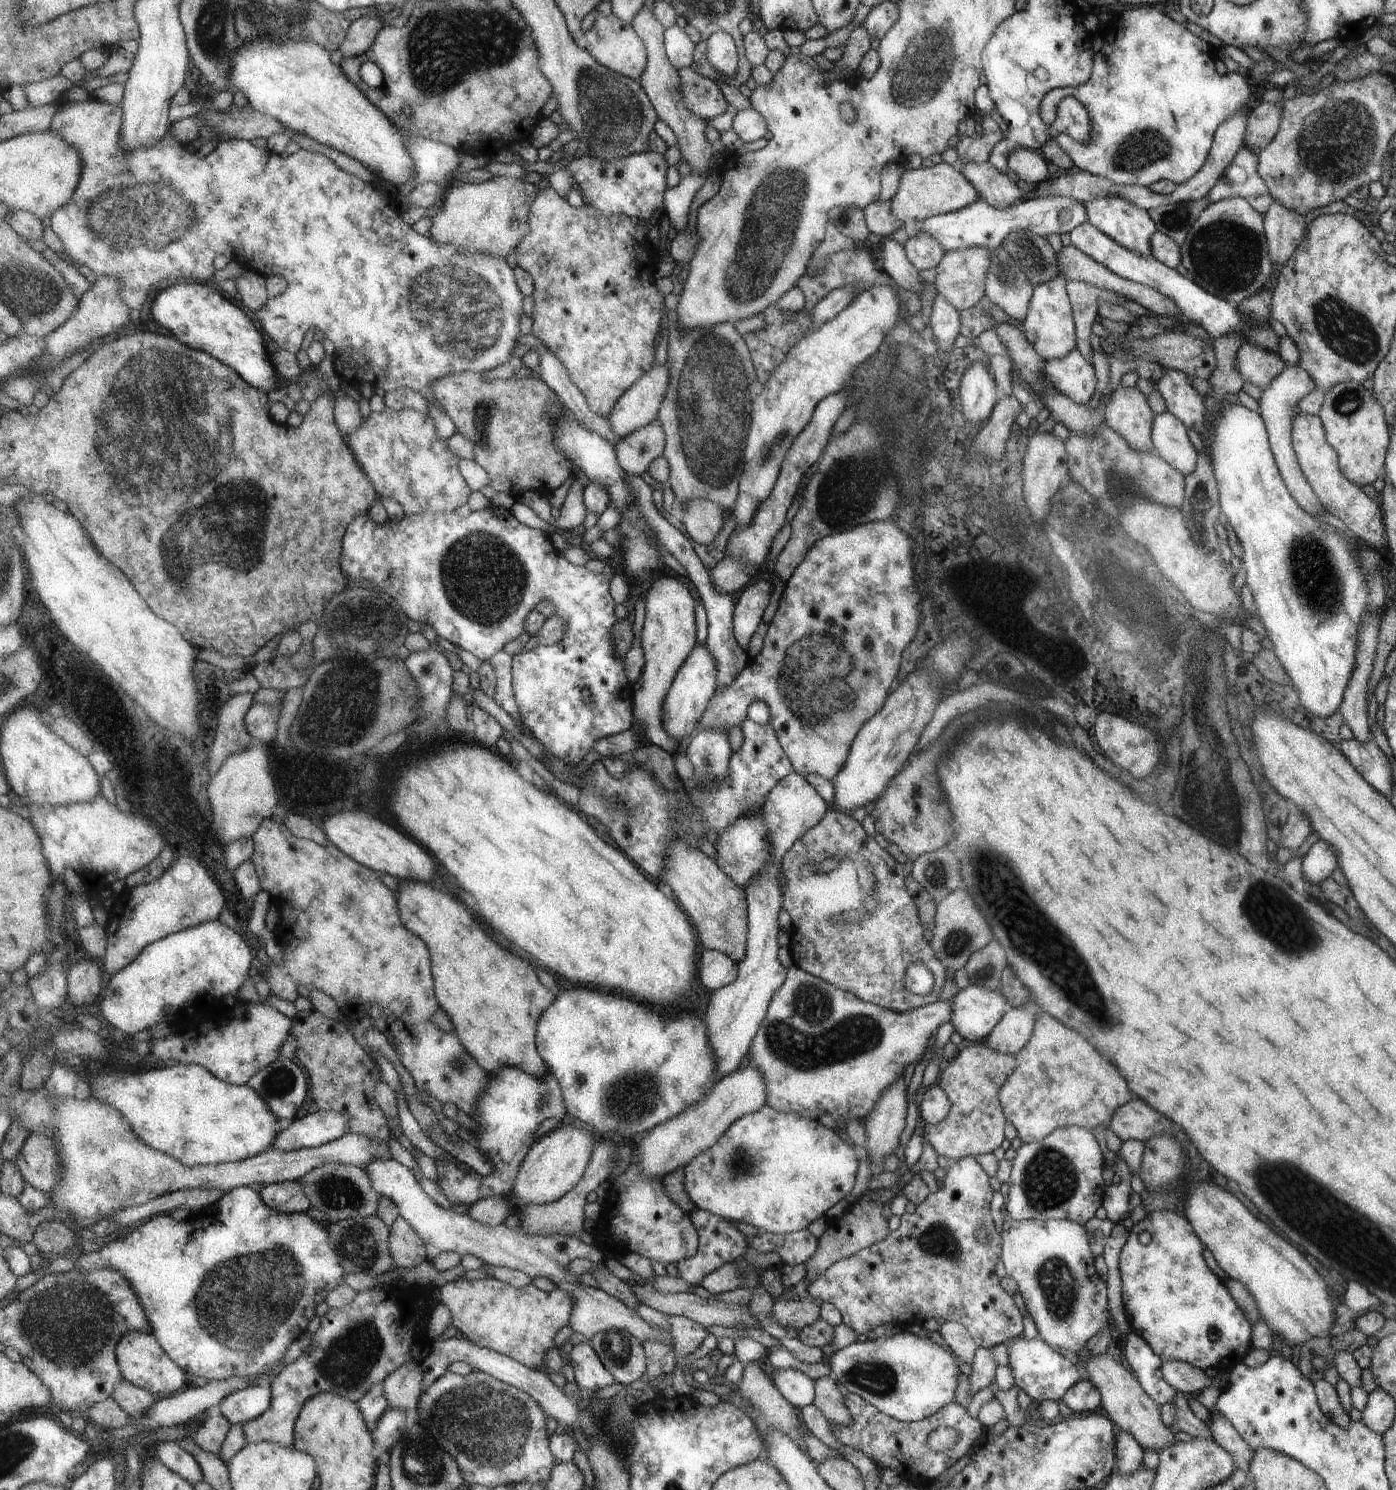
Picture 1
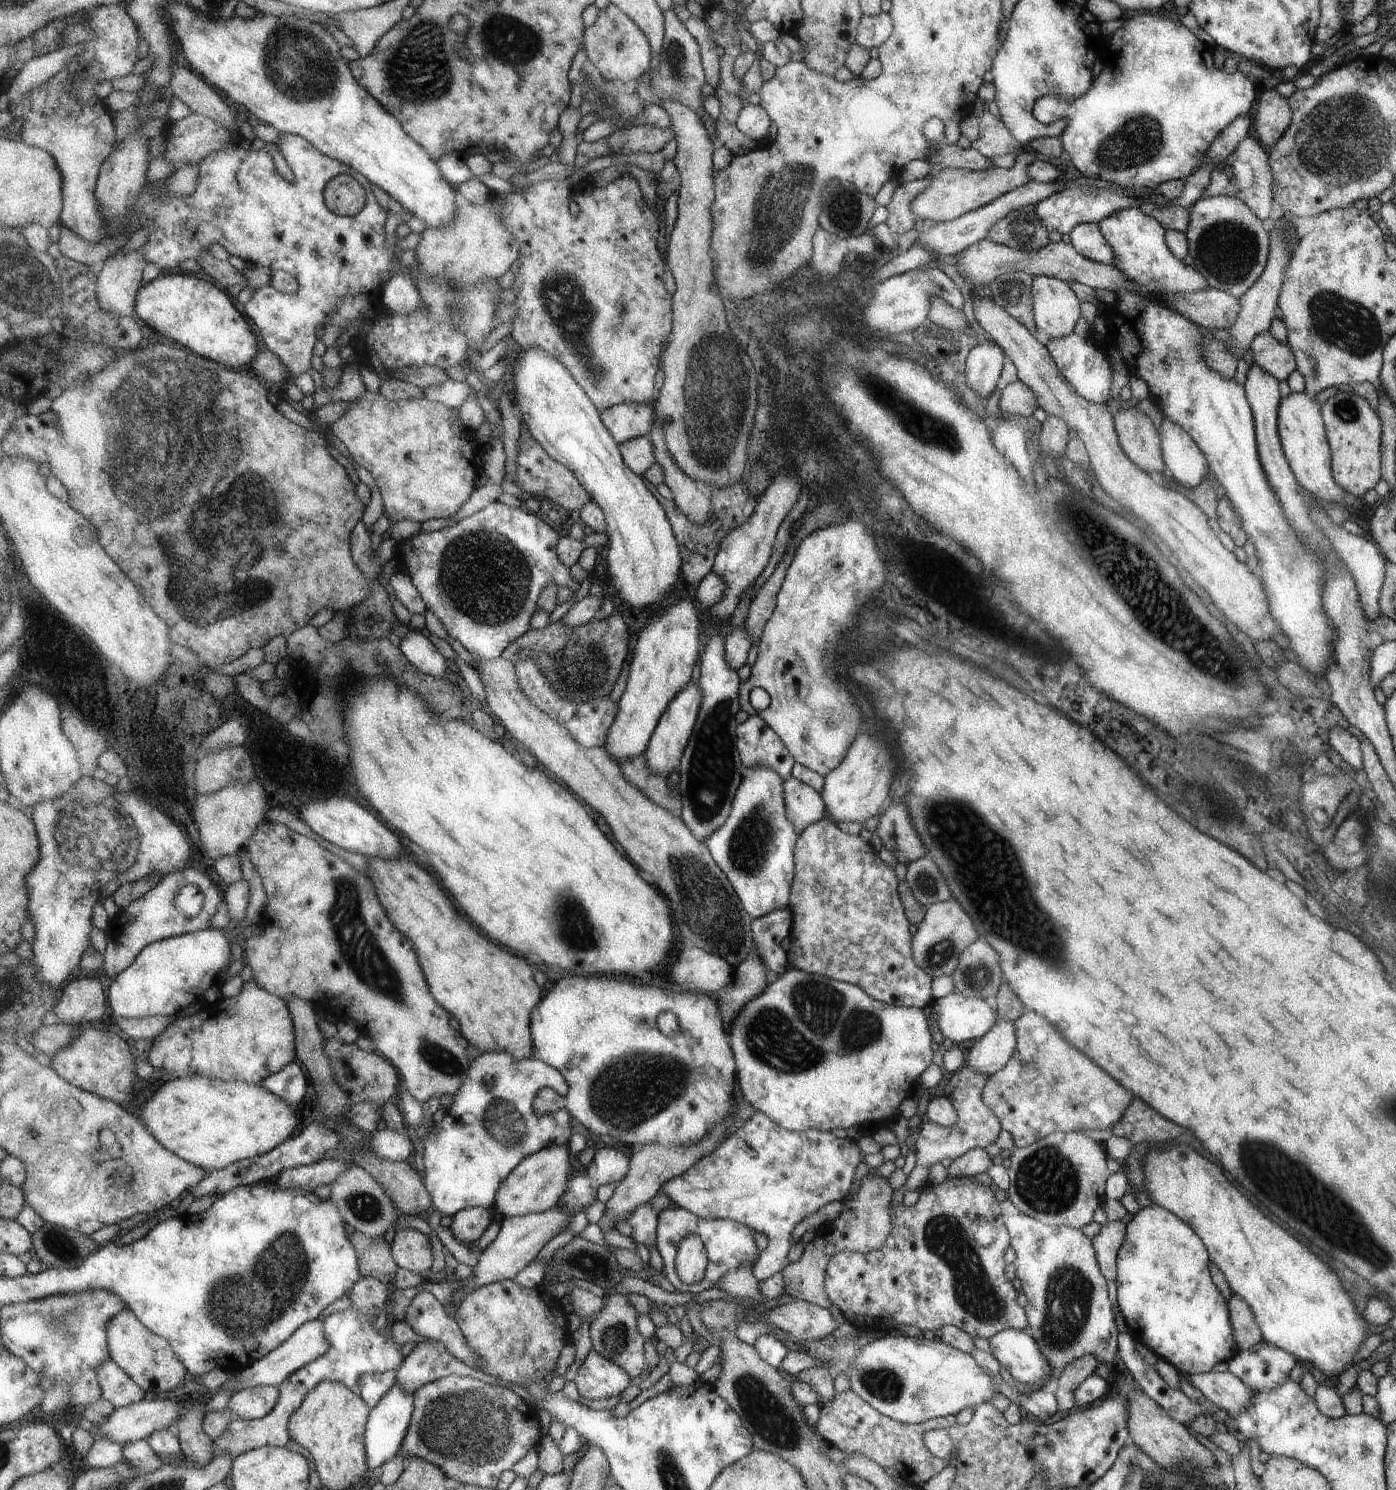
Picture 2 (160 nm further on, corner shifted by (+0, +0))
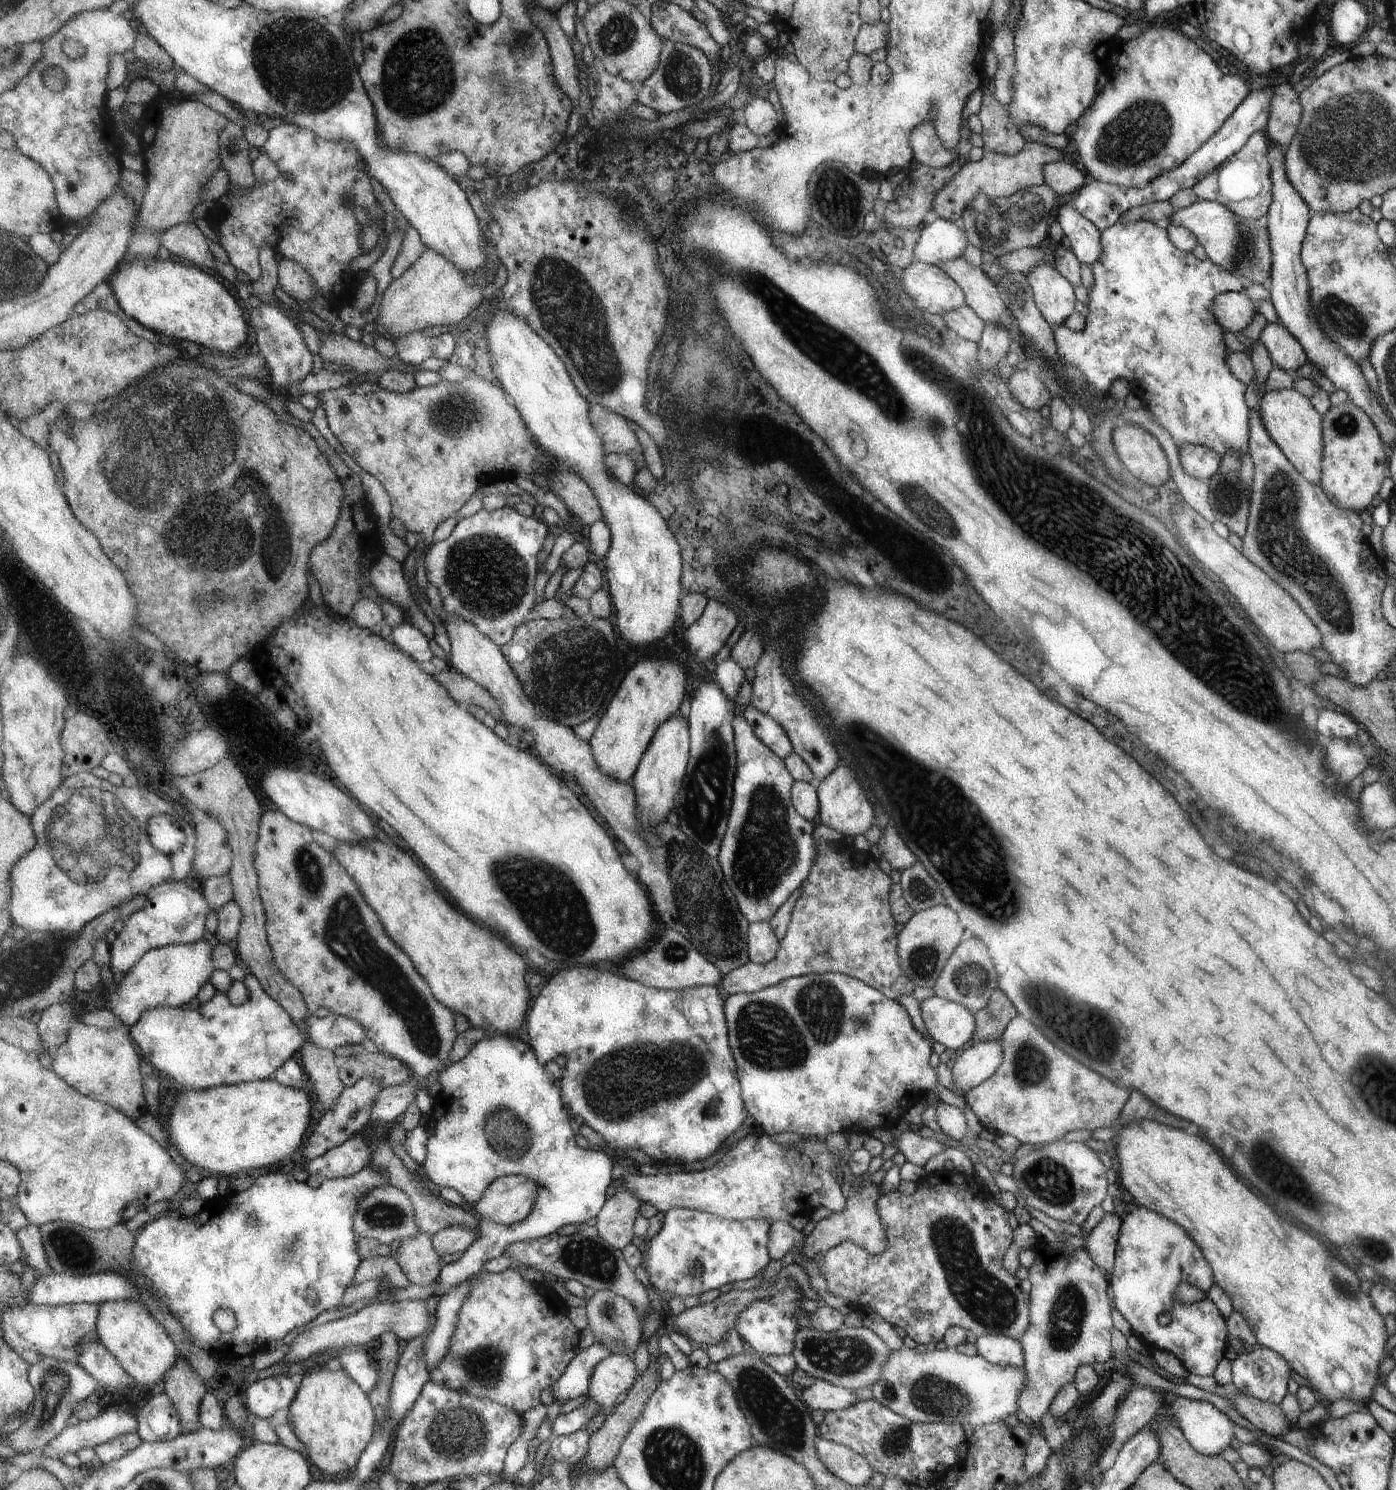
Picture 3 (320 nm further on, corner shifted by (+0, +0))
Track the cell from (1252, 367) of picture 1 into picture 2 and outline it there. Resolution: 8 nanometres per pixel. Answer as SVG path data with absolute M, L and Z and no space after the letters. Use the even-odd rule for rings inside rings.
M1270 331L1260 332L1250 342L1253 363L1273 375L1277 380L1286 380L1297 370L1294 353L1288 345L1279 342Z

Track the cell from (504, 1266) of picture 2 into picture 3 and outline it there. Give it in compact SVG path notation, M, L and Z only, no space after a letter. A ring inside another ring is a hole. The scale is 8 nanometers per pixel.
M474 1276L459 1286L453 1287L445 1296L439 1300L436 1312L436 1323L433 1330L428 1334L423 1348L428 1369L438 1367L449 1354L452 1338L456 1331L461 1307L465 1298L470 1295L472 1280Z

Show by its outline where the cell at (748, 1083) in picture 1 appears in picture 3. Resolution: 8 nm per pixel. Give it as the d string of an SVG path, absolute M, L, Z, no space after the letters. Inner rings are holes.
M617 1190L611 1193L606 1205L596 1218L596 1227L601 1236L616 1249L629 1246L635 1238L633 1226L639 1216L642 1200L629 1191Z

